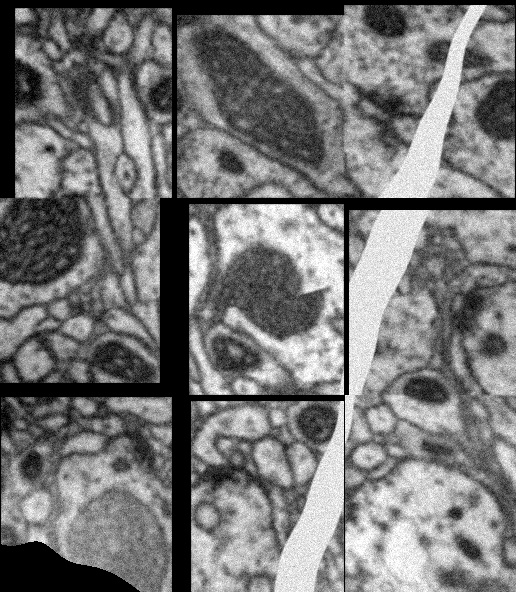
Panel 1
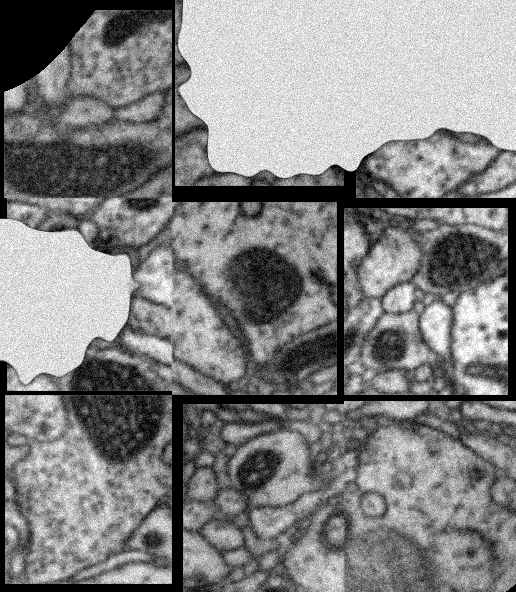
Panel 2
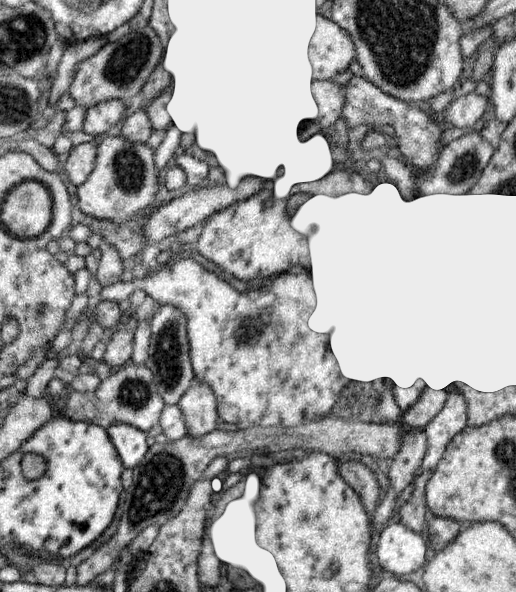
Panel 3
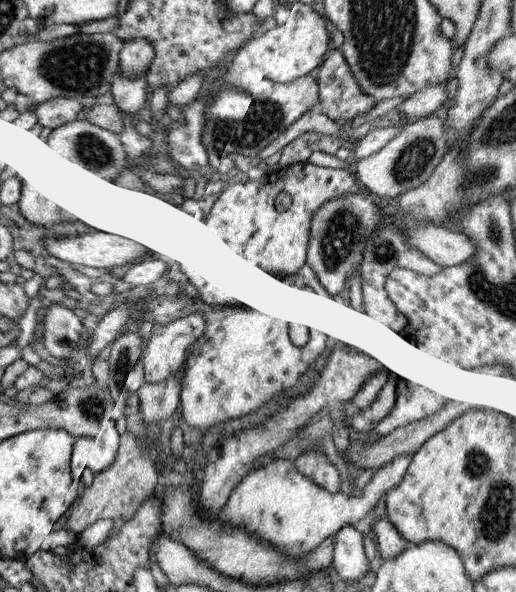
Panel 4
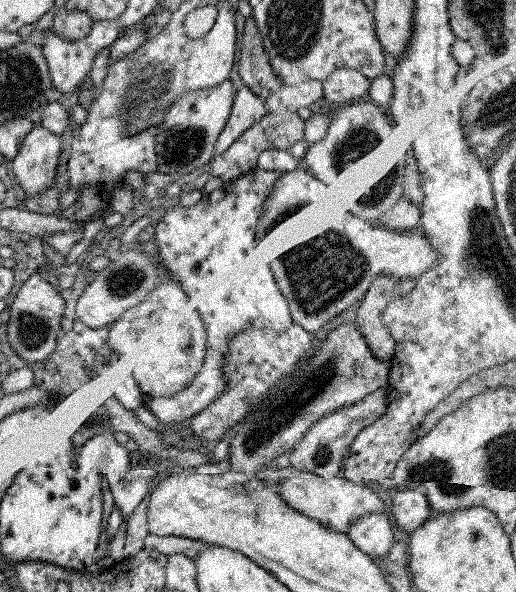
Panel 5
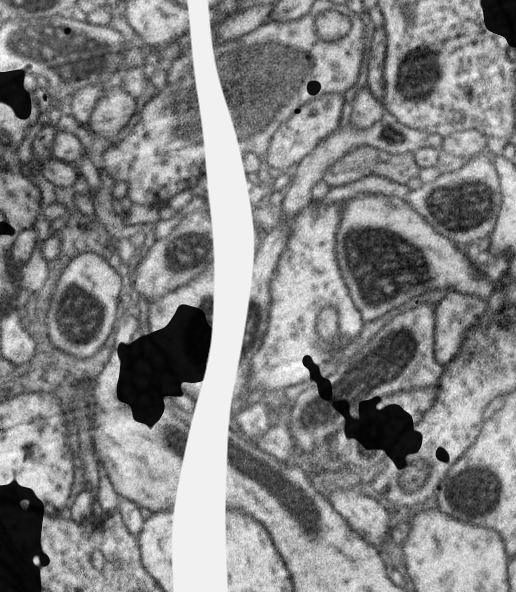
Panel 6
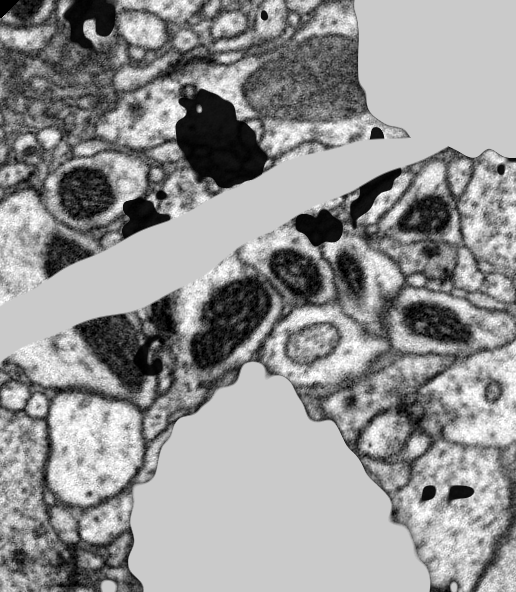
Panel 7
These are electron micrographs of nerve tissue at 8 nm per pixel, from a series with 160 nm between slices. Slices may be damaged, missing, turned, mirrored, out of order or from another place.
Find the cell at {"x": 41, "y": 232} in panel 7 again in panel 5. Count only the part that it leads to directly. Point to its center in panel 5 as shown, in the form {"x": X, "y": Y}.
{"x": 236, "y": 511}

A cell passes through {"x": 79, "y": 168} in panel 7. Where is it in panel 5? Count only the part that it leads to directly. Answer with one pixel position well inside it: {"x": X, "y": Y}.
{"x": 33, "y": 329}

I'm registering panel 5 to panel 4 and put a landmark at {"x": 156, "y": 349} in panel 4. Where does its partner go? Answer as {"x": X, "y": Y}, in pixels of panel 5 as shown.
{"x": 152, "y": 369}

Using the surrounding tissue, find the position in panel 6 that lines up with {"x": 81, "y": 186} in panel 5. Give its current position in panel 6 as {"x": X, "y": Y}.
{"x": 152, "y": 162}

